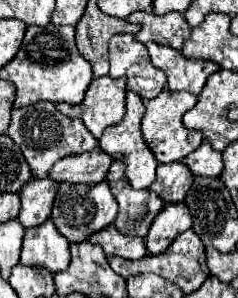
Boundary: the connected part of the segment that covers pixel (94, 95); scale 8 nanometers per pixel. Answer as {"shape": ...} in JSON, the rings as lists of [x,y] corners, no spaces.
{"shape":[[[93,78],[79,106],[57,104],[57,110],[69,118],[79,118],[99,140],[107,126],[121,124],[125,116],[125,78]]]}

